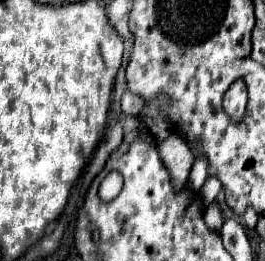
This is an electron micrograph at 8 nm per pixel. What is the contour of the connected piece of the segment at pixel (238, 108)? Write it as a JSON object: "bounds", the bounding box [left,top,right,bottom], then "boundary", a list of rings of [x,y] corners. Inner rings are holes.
{"bounds":[223,79,247,121],"boundary":[[[242,79],[234,82],[225,97],[223,97],[223,109],[229,113],[229,119],[241,121],[239,115],[245,113],[245,101],[247,101],[247,89]]]}

